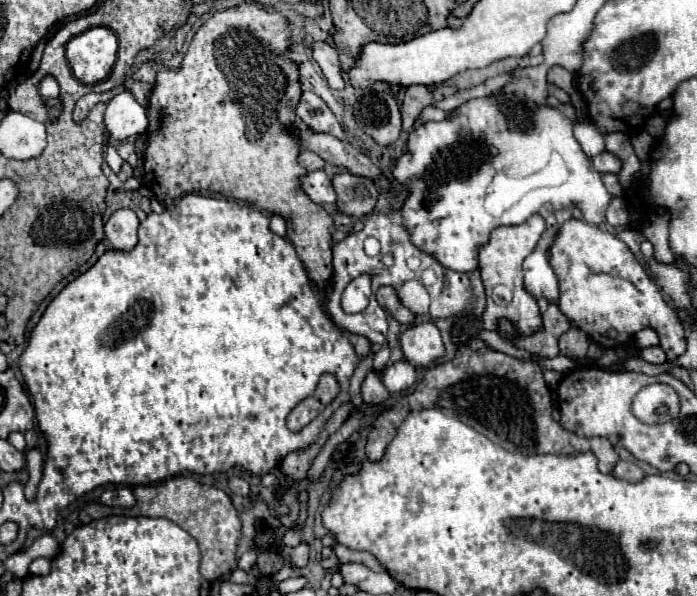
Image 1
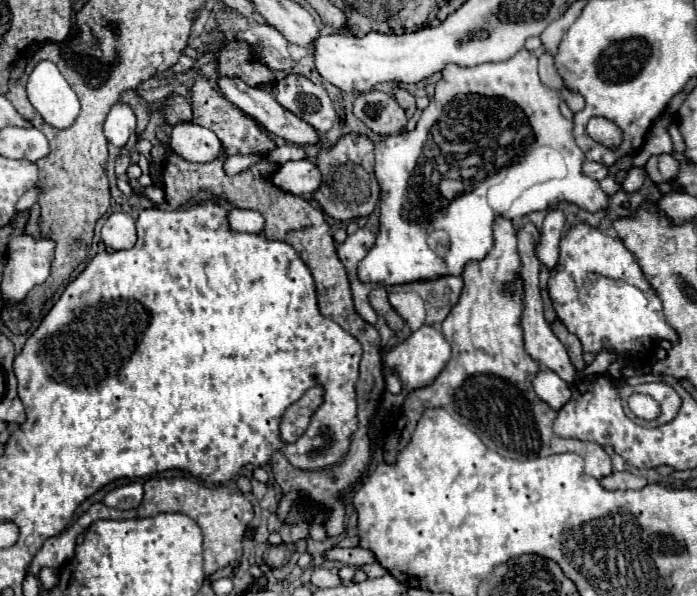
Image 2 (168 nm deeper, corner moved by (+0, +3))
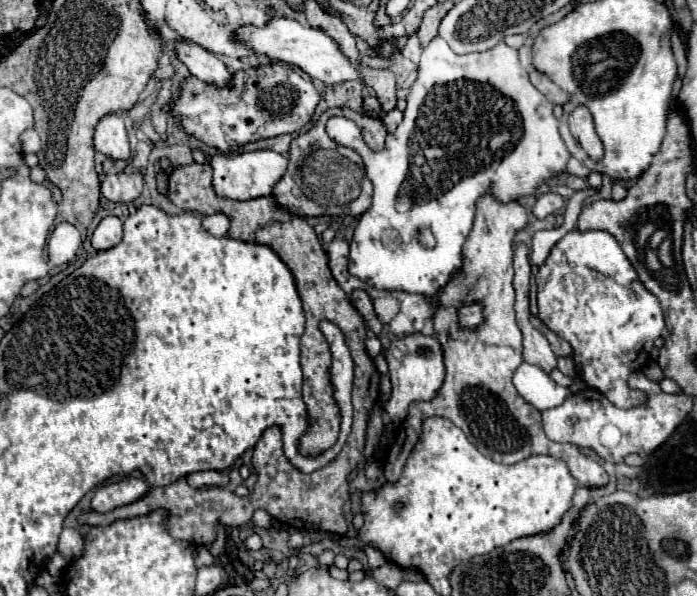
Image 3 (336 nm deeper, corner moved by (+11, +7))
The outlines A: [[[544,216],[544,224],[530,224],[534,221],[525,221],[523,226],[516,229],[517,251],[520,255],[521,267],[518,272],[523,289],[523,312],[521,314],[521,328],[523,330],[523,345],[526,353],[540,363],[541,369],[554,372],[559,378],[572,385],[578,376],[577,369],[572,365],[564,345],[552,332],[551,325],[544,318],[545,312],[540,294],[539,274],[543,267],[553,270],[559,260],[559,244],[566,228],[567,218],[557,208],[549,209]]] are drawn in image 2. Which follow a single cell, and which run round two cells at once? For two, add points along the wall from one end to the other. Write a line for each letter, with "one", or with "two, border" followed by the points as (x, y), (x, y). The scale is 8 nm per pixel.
A: two, border (539, 225), (540, 235), (534, 252), (542, 267)

